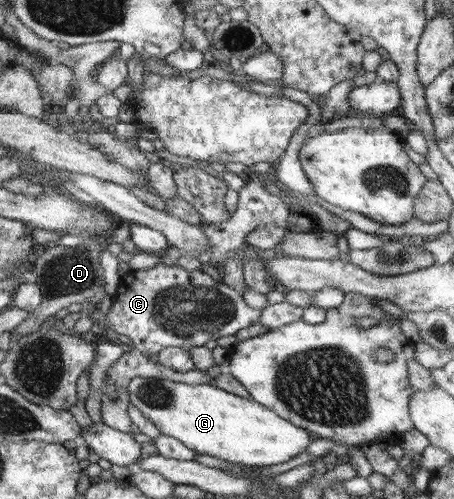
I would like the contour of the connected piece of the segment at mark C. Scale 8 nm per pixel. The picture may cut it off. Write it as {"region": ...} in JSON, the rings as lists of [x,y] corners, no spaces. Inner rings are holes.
{"region":[[[163,260],[151,268],[134,270],[123,276],[123,285],[112,298],[112,305],[107,314],[108,328],[116,334],[126,335],[137,350],[144,355],[158,355],[166,347],[180,347],[190,352],[193,348],[205,346],[208,341],[229,335],[236,336],[240,329],[260,322],[263,309],[254,309],[245,301],[243,293],[236,292],[222,281],[214,281],[202,270],[188,273],[180,266],[168,266]]]}

